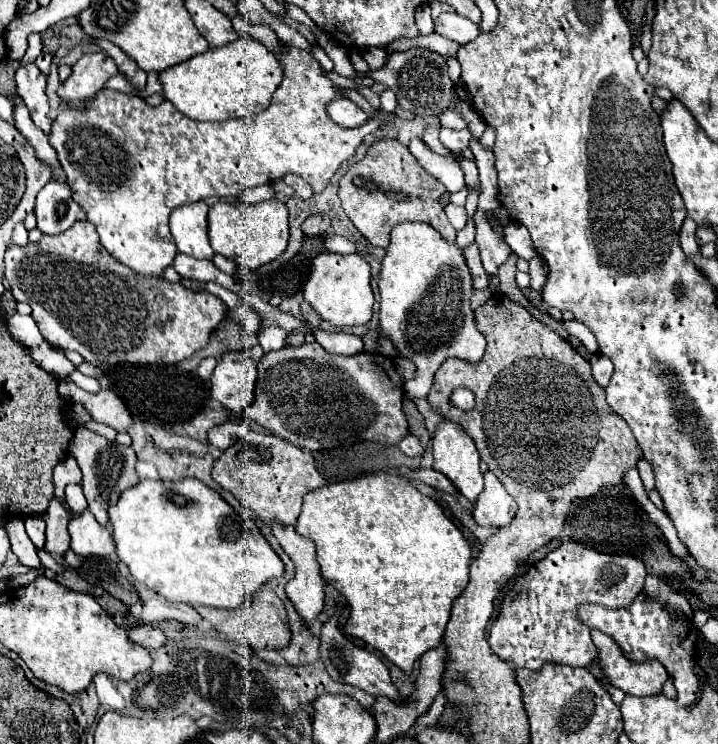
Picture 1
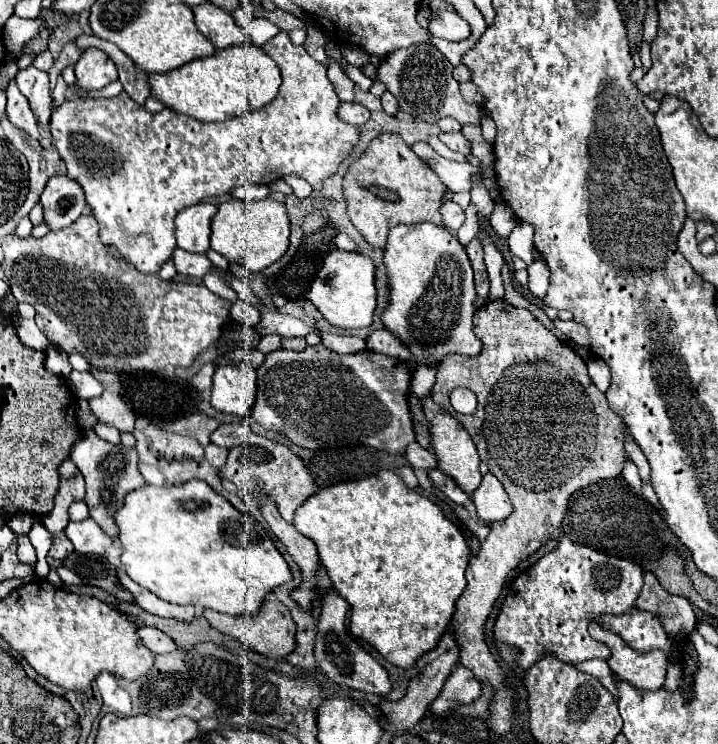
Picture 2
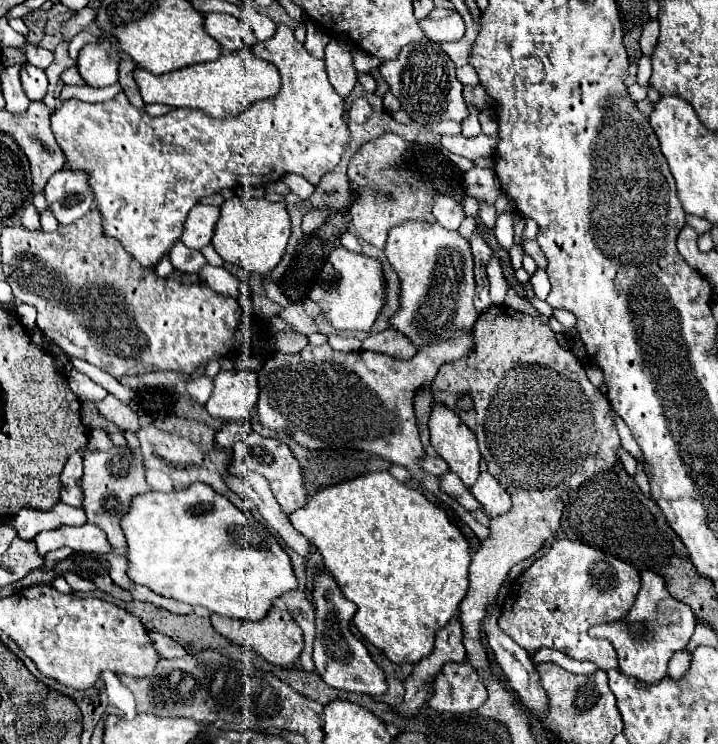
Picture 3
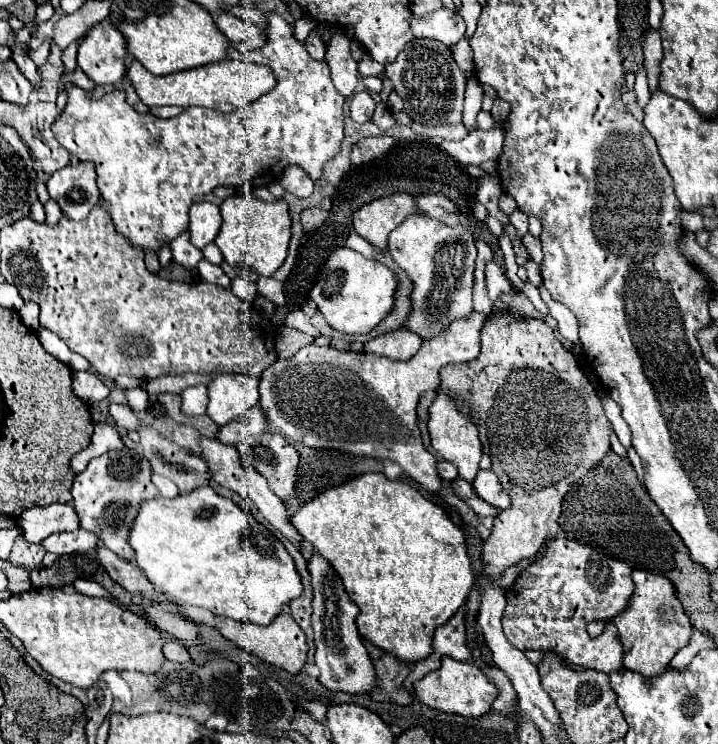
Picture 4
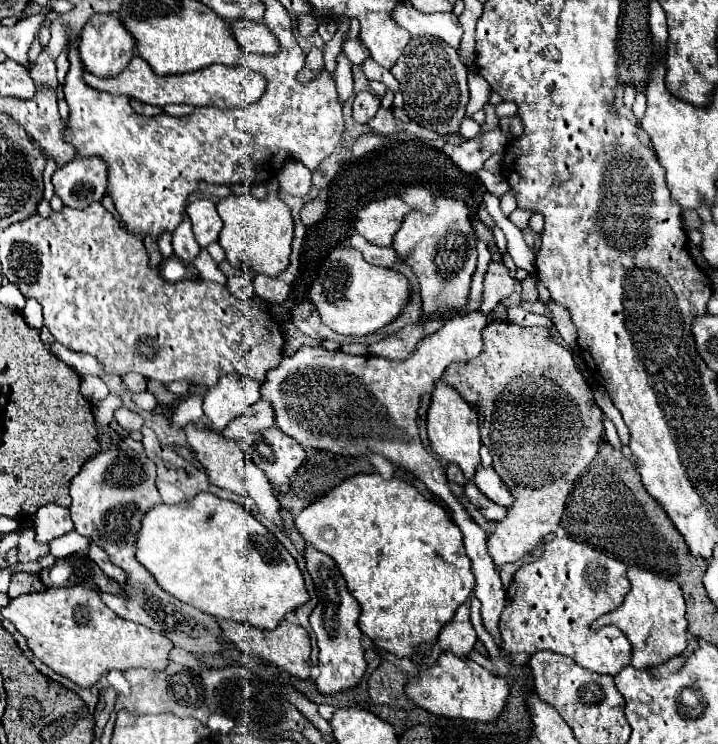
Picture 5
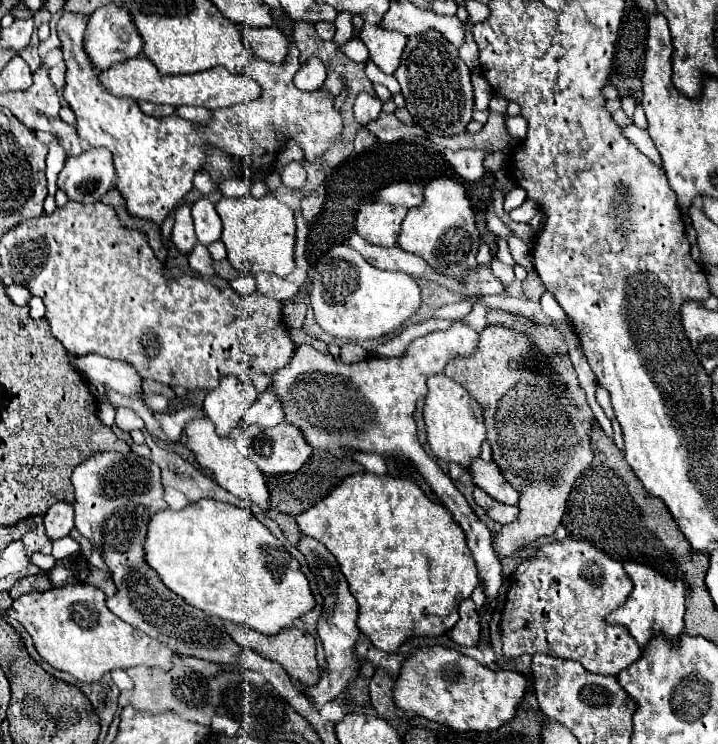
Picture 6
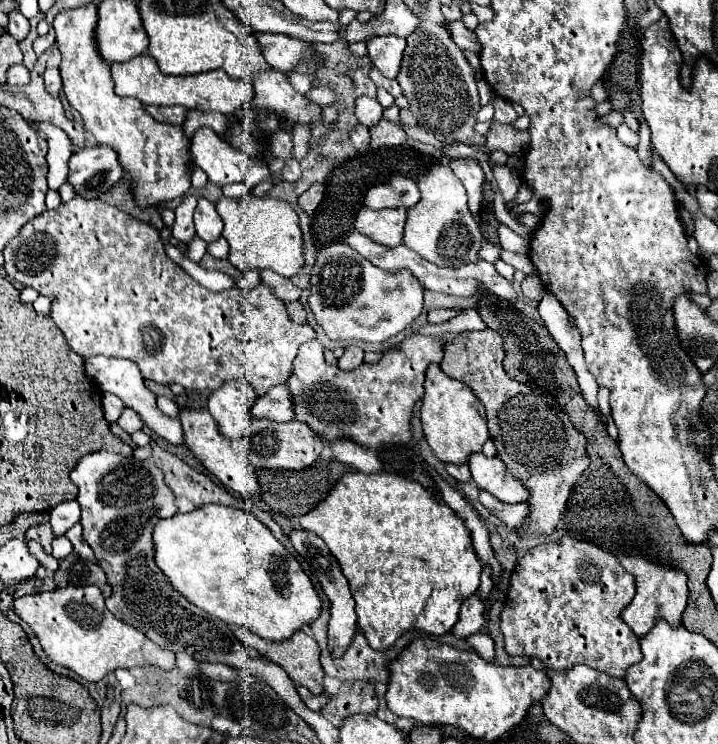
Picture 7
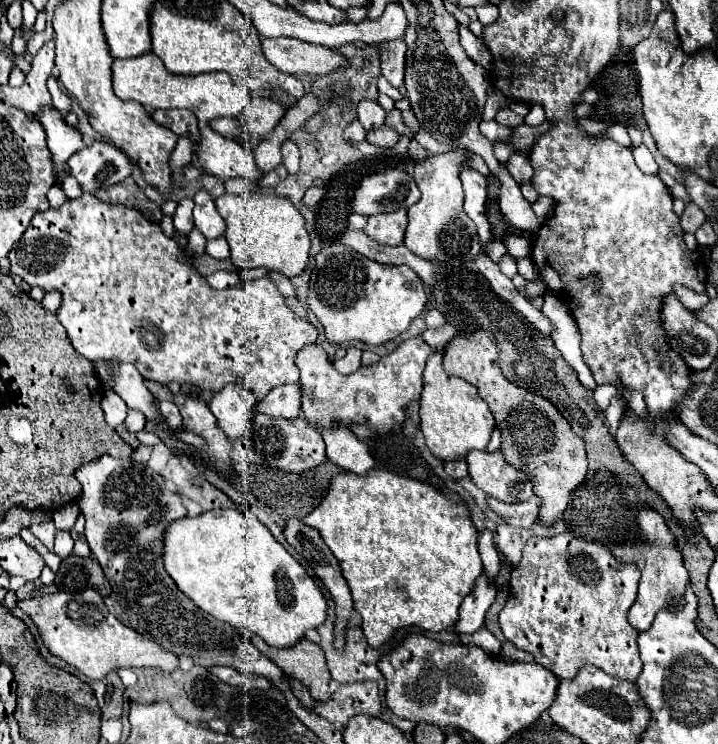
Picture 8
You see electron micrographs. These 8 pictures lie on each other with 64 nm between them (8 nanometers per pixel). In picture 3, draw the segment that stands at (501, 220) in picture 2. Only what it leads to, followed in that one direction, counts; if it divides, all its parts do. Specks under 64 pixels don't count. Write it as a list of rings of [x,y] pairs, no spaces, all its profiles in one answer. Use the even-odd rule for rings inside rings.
[[[510,212],[498,216],[494,234],[496,234],[498,242],[510,252],[510,248],[512,248],[512,244],[514,244],[514,230],[512,230],[512,214],[510,214]]]

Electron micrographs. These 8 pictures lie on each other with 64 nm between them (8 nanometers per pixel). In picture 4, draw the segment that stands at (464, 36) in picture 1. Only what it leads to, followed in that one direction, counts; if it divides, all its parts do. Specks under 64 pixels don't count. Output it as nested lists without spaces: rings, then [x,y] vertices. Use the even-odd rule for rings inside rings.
[[[436,10],[426,16],[410,16],[410,30],[416,38],[434,38],[446,46],[454,46],[464,36],[464,22],[456,10]]]

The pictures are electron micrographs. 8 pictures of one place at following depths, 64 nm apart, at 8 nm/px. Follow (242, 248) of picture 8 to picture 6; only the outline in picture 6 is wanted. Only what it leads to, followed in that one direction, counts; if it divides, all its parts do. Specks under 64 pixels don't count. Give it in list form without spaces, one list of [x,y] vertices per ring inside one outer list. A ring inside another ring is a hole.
[[[272,192],[264,198],[254,198],[252,194],[242,196],[242,198],[222,198],[216,204],[216,212],[220,214],[224,222],[222,242],[226,244],[228,260],[236,270],[248,272],[248,274],[266,270],[278,276],[288,276],[296,268],[294,210],[278,202],[272,196]]]

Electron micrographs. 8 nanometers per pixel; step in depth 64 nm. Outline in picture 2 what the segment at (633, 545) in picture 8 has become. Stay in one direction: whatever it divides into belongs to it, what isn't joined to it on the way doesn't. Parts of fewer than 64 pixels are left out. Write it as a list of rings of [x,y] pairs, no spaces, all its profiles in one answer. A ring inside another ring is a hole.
[[[652,572],[644,574],[644,586],[636,600],[636,610],[656,614],[666,630],[666,636],[674,642],[686,640],[696,628],[696,616],[690,602],[668,594]],[[596,622],[590,624],[588,632],[594,640],[608,644],[608,648],[612,650],[608,666],[620,680],[626,680],[636,688],[646,688],[646,690],[658,690],[664,684],[666,664],[668,664],[666,652],[658,648],[652,648],[650,652],[638,652],[628,644],[624,644],[620,634],[604,630]]]

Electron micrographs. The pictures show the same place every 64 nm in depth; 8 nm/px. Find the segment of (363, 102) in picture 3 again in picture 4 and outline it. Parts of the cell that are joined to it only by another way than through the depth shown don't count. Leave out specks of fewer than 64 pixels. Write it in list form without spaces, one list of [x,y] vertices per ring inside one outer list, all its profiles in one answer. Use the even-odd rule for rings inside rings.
[[[358,92],[358,94],[354,94],[352,106],[350,106],[352,120],[356,120],[356,122],[360,122],[360,124],[372,120],[374,108],[376,108],[376,102],[374,102],[374,98],[372,98],[368,92]]]

